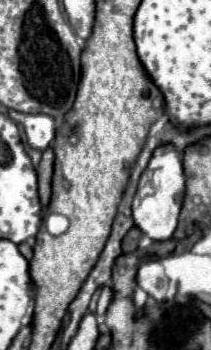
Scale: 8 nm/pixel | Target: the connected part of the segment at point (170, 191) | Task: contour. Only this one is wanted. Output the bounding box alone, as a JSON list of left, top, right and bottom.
[133,147,185,241]

